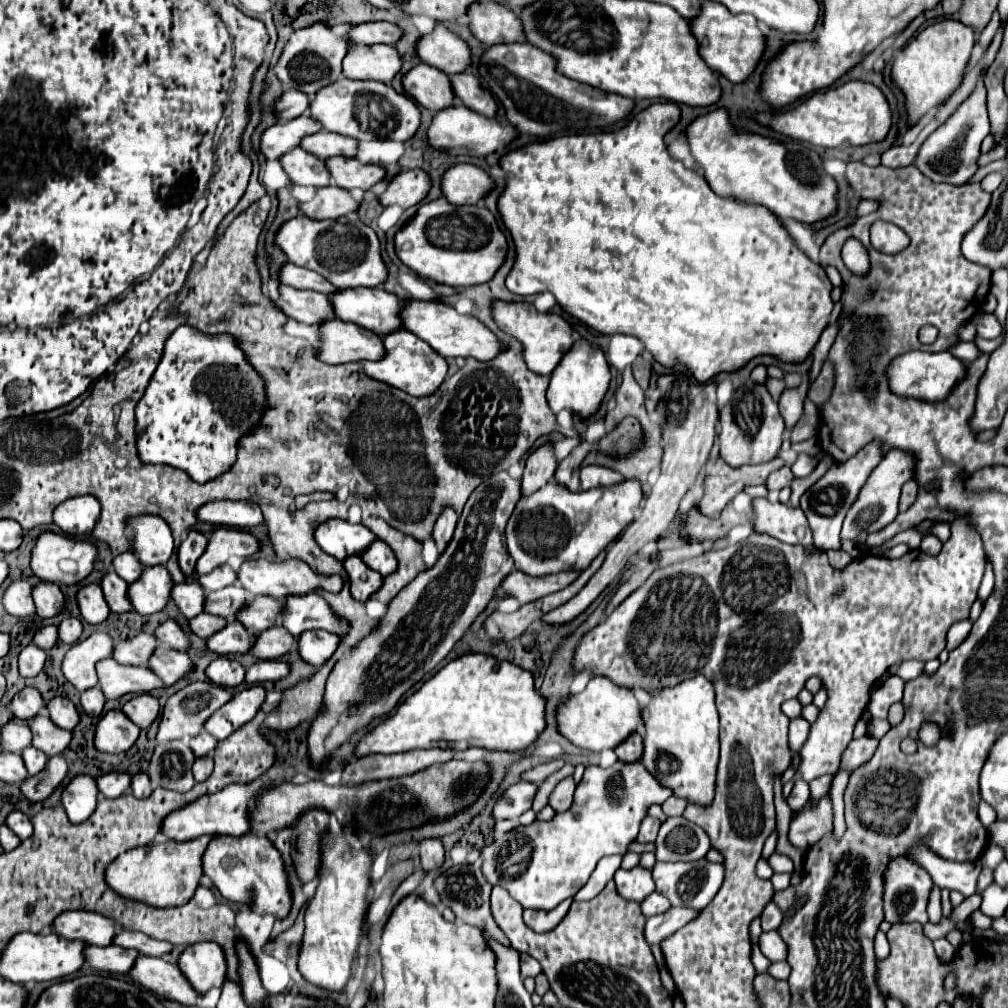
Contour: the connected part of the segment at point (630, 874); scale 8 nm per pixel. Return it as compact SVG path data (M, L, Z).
M640 865L634 869L618 869L614 875L614 881L622 897L638 901L638 903L644 901L654 891L652 873Z

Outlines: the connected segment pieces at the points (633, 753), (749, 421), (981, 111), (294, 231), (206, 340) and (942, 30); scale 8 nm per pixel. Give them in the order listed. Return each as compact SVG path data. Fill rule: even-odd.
M604 675L592 677L584 691L568 695L556 707L556 727L562 737L566 737L572 745L576 745L580 749L588 749L588 751L614 749L618 745L614 749L614 753L624 763L638 761L642 757L642 735L636 731L640 723L642 723L640 705L636 701L636 697L632 695L632 691L628 687L614 685ZM630 733L632 733L632 737L628 737Z
M746 385L736 389L732 401L722 409L720 425L722 425L722 433L718 437L720 457L730 467L758 465L772 461L778 455L778 449L782 445L782 435L786 431L784 417L780 415L778 405L774 403L764 385L754 385L754 387Z
M978 85L972 95L948 117L944 125L940 125L920 147L914 165L920 173L928 175L936 183L952 183L964 185L976 173L976 159L980 155L980 143L990 133L988 109L986 109L986 87Z
M356 215L340 217L340 219L326 219L316 221L310 217L294 217L286 221L278 235L276 243L288 255L290 263L308 267L322 277L328 277L332 285L338 289L354 289L354 287L378 287L386 281L388 269L380 255L380 241L378 235L364 225Z
M182 325L178 327L166 341L166 347L164 347L164 355L162 355L162 361L156 369L156 373L152 375L150 379L150 385L144 393L144 397L140 399L138 407L136 407L136 449L138 449L138 457L144 465L170 465L174 469L182 469L184 473L188 473L196 483L208 483L212 479L216 479L218 475L226 473L232 469L234 461L236 461L236 453L238 453L238 441L240 437L244 437L244 433L248 433L248 429L256 429L256 425L260 425L262 421L262 415L266 411L266 389L264 389L264 379L258 375L256 377L256 371L252 369L252 365L248 365L248 359L244 357L242 349L238 347L238 341L236 337L232 335L226 335L226 333L218 333L216 337L212 335L206 335L206 333L200 333L198 329L192 329L190 325Z
M946 19L934 21L928 29L916 35L902 51L896 55L892 65L892 79L906 95L906 109L910 123L918 123L930 109L946 101L948 91L958 87L958 75L964 71L974 47L974 33L960 21Z

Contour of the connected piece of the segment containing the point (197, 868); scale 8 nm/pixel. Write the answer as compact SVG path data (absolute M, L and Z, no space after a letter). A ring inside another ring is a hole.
M204 835L192 841L176 843L152 843L144 847L130 849L116 857L106 869L106 883L120 895L130 897L134 901L144 901L154 907L176 907L186 905L202 877L202 855L214 835Z

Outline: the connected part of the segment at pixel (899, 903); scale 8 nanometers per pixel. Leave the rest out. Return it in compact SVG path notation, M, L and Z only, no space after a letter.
M896 859L884 875L884 913L886 921L918 921L928 923L928 897L932 879L928 871L914 861Z

